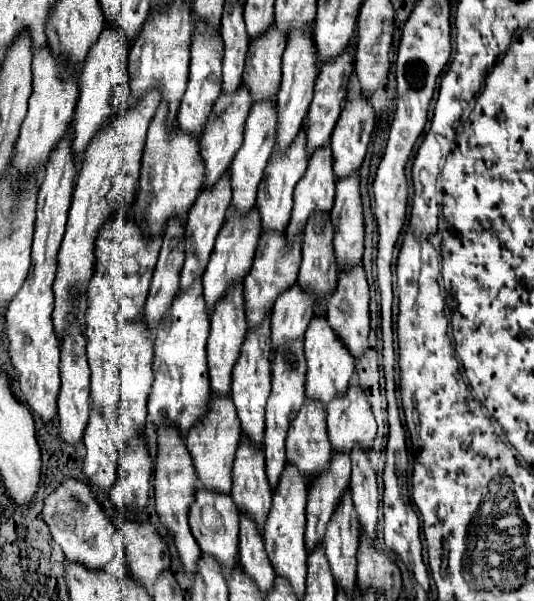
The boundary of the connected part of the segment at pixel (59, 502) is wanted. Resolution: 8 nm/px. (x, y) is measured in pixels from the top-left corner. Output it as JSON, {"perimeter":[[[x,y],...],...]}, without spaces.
{"perimeter":[[[64,480],[58,490],[46,498],[44,520],[50,528],[54,542],[62,548],[68,562],[78,562],[92,570],[104,570],[104,566],[112,560],[114,526],[104,516],[102,508],[90,492],[90,486],[84,480]]]}

